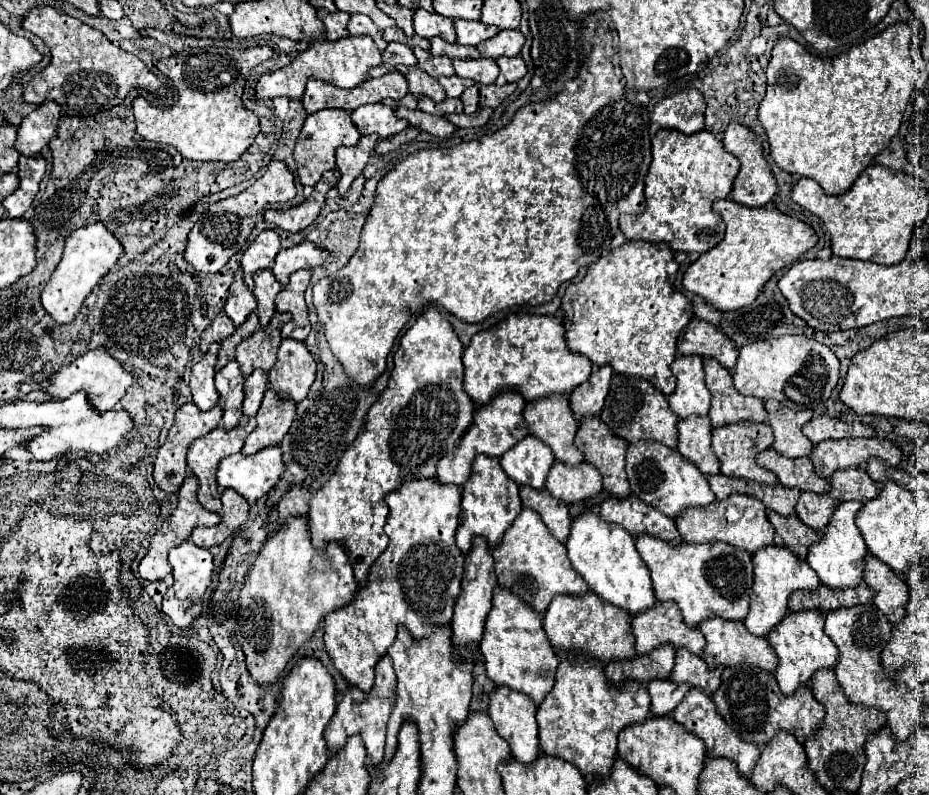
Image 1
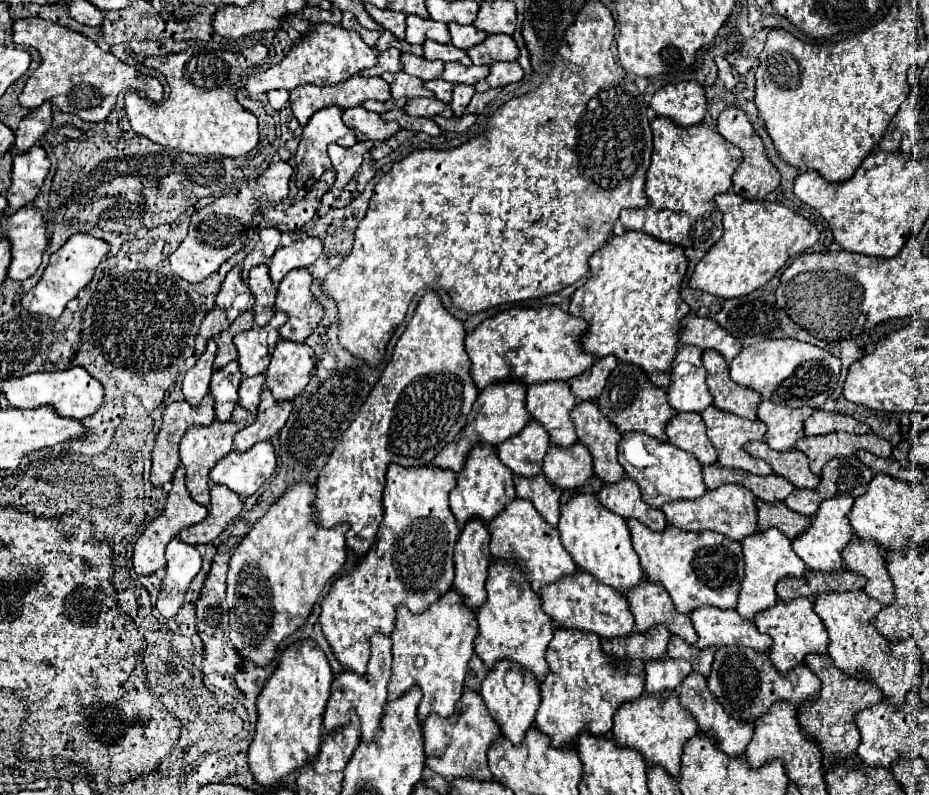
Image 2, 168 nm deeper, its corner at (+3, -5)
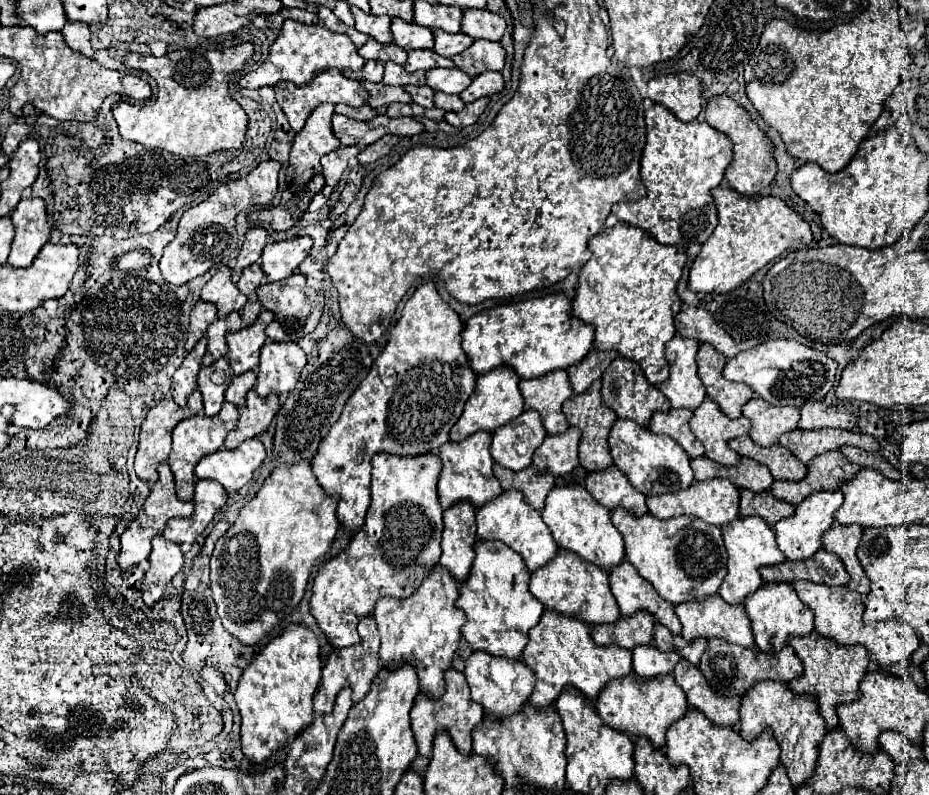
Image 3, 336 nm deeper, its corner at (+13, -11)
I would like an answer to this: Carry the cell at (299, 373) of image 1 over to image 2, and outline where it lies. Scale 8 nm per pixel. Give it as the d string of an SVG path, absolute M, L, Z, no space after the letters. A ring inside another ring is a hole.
M279 339L271 355L265 387L275 399L291 401L305 389L313 371L315 357L309 345Z

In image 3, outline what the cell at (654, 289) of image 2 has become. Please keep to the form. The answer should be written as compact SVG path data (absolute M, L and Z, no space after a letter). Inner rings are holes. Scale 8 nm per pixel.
M617 223L589 241L591 259L579 271L573 315L595 327L597 351L617 351L637 361L649 383L659 387L669 377L665 345L675 335L675 315L681 311L677 281L685 267L685 249L653 241L643 229Z

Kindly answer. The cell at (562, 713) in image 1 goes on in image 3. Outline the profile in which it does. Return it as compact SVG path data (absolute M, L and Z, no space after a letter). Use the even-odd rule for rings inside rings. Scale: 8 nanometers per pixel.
M545 611L541 623L529 631L523 661L535 675L535 691L529 697L529 703L537 709L555 705L565 687L575 687L585 699L595 701L607 683L625 679L633 671L631 651L621 647L597 647L591 639L591 627L585 627L585 623L577 623L577 619L569 619L565 615L553 615L553 611Z

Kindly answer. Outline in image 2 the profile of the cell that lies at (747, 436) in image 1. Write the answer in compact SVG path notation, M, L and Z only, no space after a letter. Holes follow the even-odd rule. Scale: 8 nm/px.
M713 405L707 407L707 409L701 413L701 417L703 417L705 425L707 425L707 435L709 435L713 447L715 447L715 451L717 451L717 455L719 455L717 461L719 461L723 467L739 467L739 469L749 471L749 473L755 473L755 475L771 475L771 473L773 473L773 469L767 465L767 461L755 459L755 457L751 457L751 455L743 449L743 443L765 437L765 431L767 431L767 429L765 429L763 421L759 421L759 419L749 421L749 419L739 417L739 415L731 415L731 413L727 413L727 411L721 411L721 409L713 407Z

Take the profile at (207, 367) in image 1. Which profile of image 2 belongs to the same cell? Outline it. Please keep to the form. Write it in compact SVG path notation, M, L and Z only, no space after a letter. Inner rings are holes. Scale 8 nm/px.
M207 341L205 353L197 359L197 363L185 373L183 377L183 395L185 401L193 407L199 405L199 401L209 393L209 379L213 375L213 359L217 353L215 341Z

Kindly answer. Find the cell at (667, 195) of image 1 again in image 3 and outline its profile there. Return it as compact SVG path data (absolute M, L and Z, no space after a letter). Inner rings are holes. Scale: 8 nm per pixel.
M653 105L645 111L645 123L647 123L647 143L641 155L641 181L645 185L645 197L631 203L617 203L613 205L613 215L627 225L639 227L647 231L655 241L663 245L673 245L687 249L691 243L705 243L713 229L717 227L717 209L711 197L711 189L719 187L723 173L733 157L733 145L731 139L723 133L715 131L707 123L691 121L681 123L671 111L667 111L661 105Z

